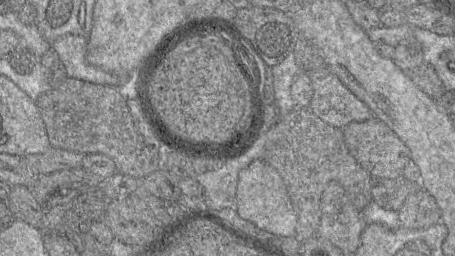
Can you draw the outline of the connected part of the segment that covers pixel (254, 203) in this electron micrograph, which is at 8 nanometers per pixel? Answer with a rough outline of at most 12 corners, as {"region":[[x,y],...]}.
{"region":[[263,159],[238,175],[239,216],[292,237],[297,214],[280,174]]}

